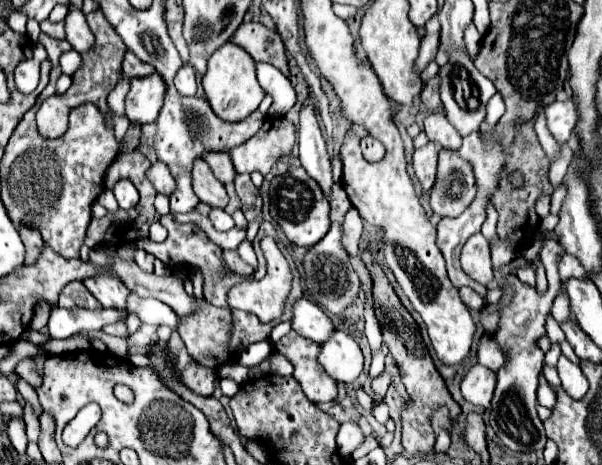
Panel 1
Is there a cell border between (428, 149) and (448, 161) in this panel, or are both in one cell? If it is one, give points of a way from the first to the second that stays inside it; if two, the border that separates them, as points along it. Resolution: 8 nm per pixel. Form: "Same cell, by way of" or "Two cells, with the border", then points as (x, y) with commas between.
Two cells, with the border (429, 192), (430, 189), (434, 186), (436, 180), (436, 173), (438, 170), (438, 153), (440, 152), (440, 149)

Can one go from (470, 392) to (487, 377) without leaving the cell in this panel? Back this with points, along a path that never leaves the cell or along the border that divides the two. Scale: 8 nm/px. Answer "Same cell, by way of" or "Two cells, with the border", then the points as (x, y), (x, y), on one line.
Same cell, by way of (481, 385)

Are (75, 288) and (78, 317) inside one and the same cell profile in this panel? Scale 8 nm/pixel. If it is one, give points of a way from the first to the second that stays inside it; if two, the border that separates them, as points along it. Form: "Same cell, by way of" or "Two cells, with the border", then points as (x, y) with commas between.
Two cells, with the border (57, 307), (68, 309), (81, 307), (89, 310), (96, 310), (102, 308)

